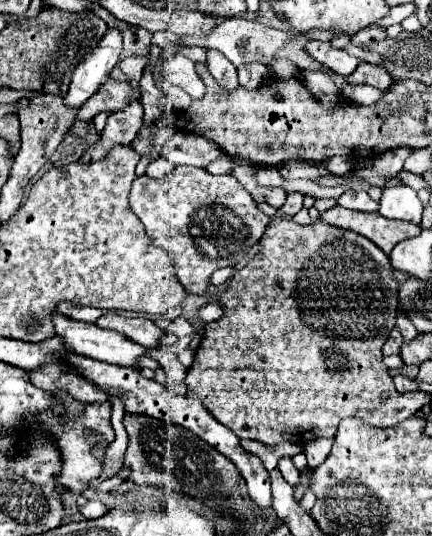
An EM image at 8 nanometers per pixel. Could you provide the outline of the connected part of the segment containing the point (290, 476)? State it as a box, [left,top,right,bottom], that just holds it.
[278,458,300,486]

